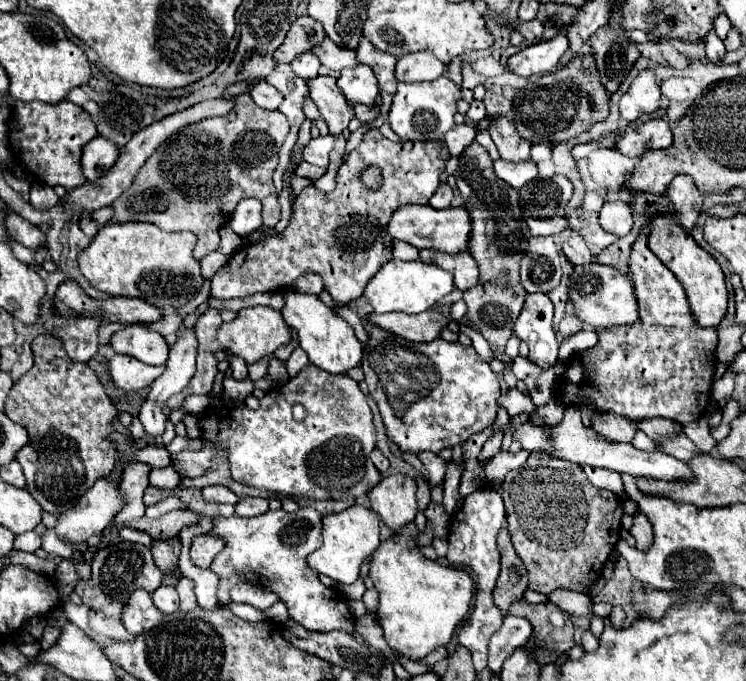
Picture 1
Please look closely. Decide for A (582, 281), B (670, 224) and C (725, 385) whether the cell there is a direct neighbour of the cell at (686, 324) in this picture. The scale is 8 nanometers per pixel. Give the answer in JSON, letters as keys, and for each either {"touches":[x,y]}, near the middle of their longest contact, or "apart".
{"A":{"touches":[636,303]},"B":{"touches":[677,281]},"C":{"touches":[710,389]}}

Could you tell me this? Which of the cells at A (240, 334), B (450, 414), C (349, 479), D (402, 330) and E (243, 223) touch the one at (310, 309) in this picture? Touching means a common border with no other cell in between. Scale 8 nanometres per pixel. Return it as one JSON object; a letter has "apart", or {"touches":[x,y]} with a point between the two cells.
{"A":{"touches":[284,321]},"B":{"touches":[362,357]},"C":{"touches":[325,370]},"D":"apart","E":"apart"}

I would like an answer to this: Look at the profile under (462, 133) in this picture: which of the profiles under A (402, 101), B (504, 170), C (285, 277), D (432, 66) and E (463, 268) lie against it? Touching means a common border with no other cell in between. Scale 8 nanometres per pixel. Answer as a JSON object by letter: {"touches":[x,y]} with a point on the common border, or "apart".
{"A":{"touches":[447,131]},"B":"apart","C":{"touches":[447,147]},"D":"apart","E":"apart"}

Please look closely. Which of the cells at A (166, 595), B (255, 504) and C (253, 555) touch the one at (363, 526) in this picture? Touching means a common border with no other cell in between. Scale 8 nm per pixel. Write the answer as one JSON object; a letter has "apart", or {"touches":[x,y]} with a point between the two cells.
{"A":"apart","B":"apart","C":{"touches":[316,549]}}

